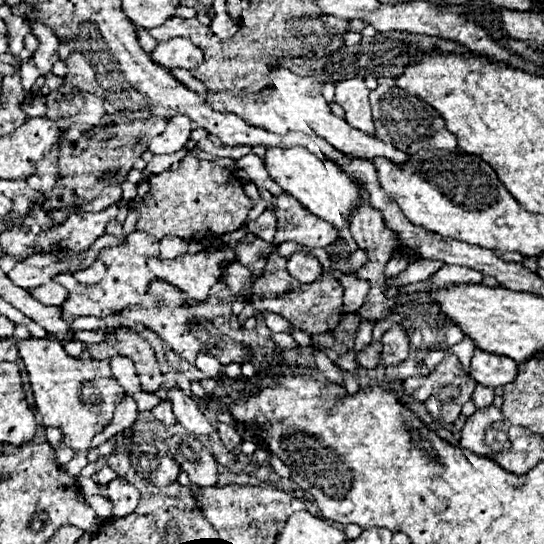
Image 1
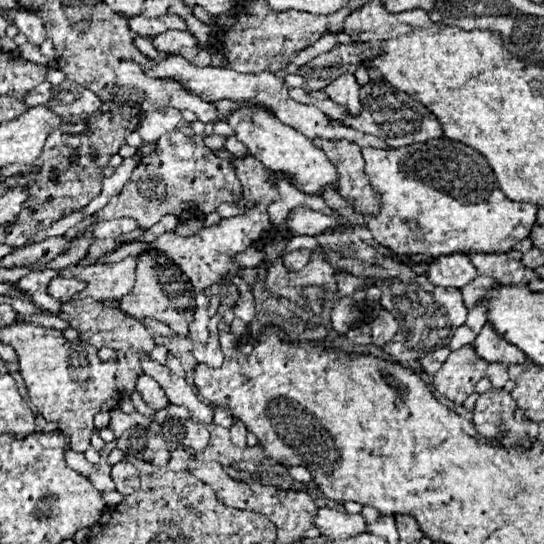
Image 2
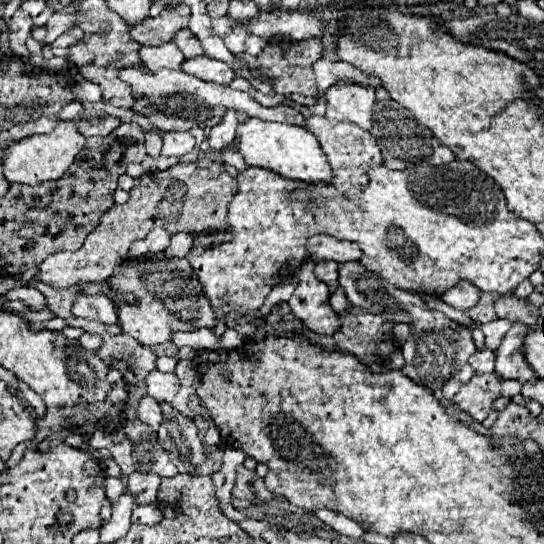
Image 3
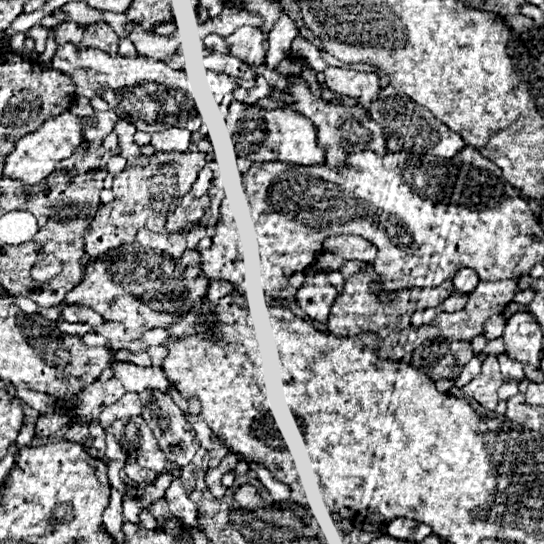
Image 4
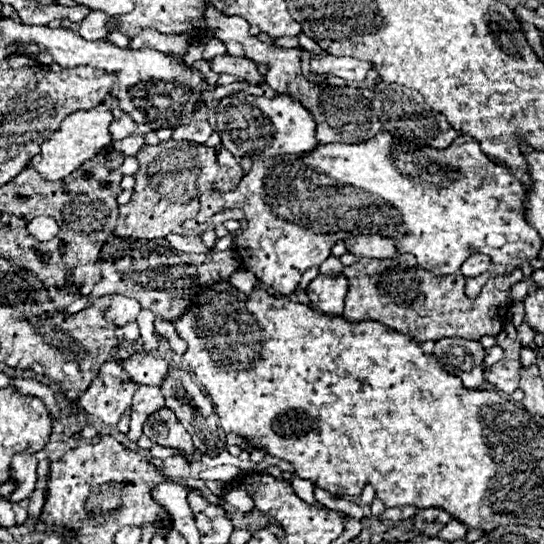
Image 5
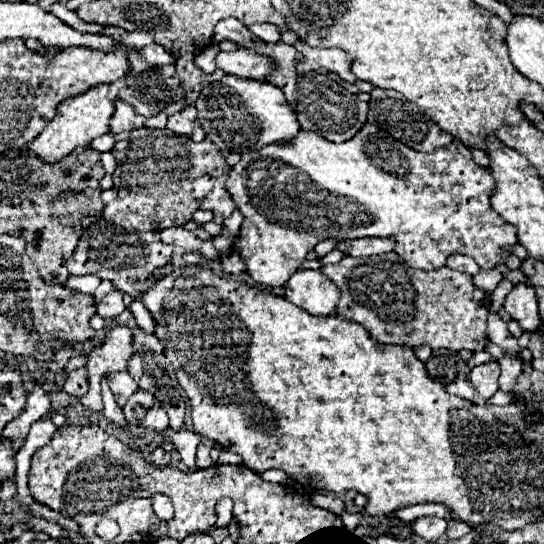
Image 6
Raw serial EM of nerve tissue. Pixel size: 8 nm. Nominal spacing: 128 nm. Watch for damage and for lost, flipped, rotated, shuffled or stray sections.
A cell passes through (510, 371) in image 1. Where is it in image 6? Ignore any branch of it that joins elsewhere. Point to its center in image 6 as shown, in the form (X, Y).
(522, 305)

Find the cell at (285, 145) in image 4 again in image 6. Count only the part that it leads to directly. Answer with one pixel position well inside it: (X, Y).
(239, 115)

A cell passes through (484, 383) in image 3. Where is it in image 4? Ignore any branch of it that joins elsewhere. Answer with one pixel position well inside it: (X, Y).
(485, 387)

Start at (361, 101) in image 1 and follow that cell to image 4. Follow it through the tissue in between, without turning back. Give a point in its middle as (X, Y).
(364, 86)

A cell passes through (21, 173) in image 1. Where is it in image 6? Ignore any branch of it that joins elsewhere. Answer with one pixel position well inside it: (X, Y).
(79, 120)

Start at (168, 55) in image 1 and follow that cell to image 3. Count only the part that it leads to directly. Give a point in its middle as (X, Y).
(204, 68)

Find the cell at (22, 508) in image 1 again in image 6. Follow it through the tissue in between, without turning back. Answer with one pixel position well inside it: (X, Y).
(84, 473)

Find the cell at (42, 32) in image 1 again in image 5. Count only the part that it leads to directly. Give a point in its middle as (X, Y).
(95, 28)

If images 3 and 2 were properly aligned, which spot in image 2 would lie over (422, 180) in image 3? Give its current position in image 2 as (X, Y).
(405, 149)

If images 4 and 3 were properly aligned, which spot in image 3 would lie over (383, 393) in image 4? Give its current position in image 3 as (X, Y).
(378, 394)

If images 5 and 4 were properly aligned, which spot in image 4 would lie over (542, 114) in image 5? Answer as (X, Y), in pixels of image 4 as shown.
(543, 122)

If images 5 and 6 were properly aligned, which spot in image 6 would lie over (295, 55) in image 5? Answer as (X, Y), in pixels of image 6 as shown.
(288, 56)

